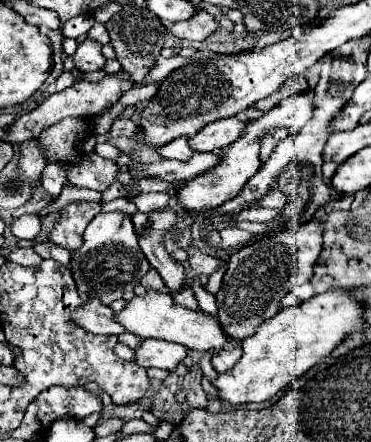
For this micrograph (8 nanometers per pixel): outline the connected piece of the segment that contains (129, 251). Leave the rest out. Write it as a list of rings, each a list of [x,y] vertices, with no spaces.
[[[107,212],[97,214],[89,222],[83,234],[83,246],[73,252],[69,268],[83,300],[97,298],[101,304],[109,306],[113,300],[123,298],[125,292],[135,290],[135,286],[141,282],[141,276],[145,276],[151,266],[137,244],[131,216],[123,212]]]

